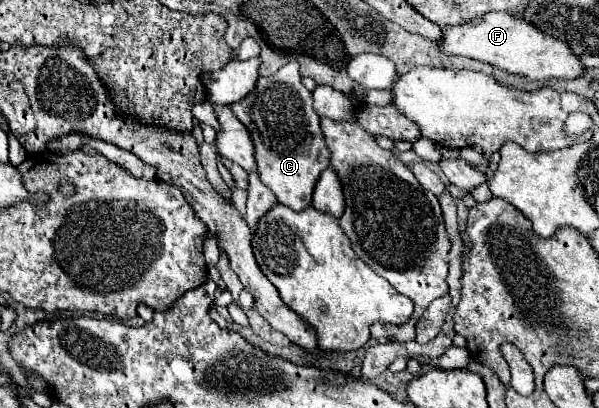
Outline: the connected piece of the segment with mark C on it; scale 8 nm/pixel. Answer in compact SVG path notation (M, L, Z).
M298 62L284 64L270 78L260 78L254 92L230 108L250 130L262 184L276 194L280 204L296 212L308 208L322 170L330 166L330 150L320 130L320 116L312 110L312 94L300 82Z

